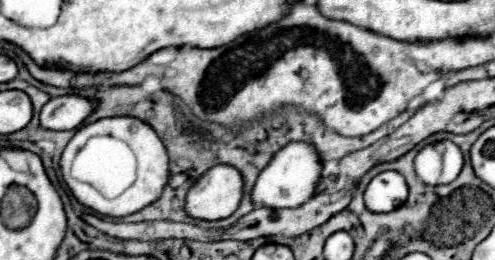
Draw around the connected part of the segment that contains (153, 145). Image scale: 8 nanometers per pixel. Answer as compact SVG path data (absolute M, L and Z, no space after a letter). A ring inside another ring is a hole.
M115 116L115 118L107 118L107 120L97 120L97 122L91 122L91 124L85 124L81 126L75 136L69 140L69 144L65 146L63 154L61 154L61 174L63 174L63 180L67 182L69 190L73 192L73 196L87 208L103 214L103 216L111 216L111 218L123 218L123 216L129 216L133 212L139 212L141 208L145 208L147 204L155 202L165 184L167 184L167 178L169 178L169 156L167 156L167 150L163 146L163 142L159 140L159 136L155 134L155 130L149 126L149 124L143 124L143 120L135 120L135 118L129 118L129 116ZM101 134L113 134L113 136L119 136L119 140L127 142L129 148L135 152L137 160L139 160L139 176L135 180L135 184L131 188L127 188L127 192L123 192L123 196L117 196L115 200L107 200L105 196L99 196L99 192L95 192L95 188L83 188L83 184L75 184L75 180L71 180L71 160L75 158L75 152L79 152L79 148L87 142L87 138L91 136L101 136Z

